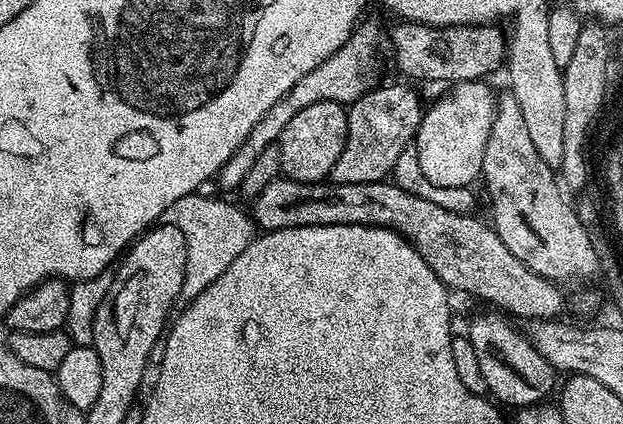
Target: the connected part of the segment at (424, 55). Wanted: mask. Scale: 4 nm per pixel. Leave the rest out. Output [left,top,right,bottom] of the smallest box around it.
[393,22,507,82]

